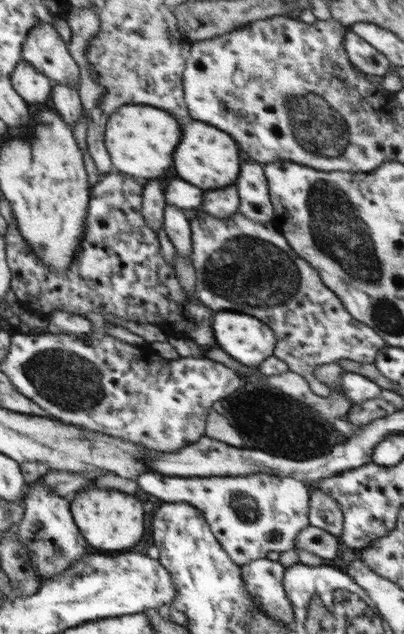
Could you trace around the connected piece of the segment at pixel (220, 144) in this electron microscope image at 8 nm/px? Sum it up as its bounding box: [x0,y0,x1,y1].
[173,118,242,191]

